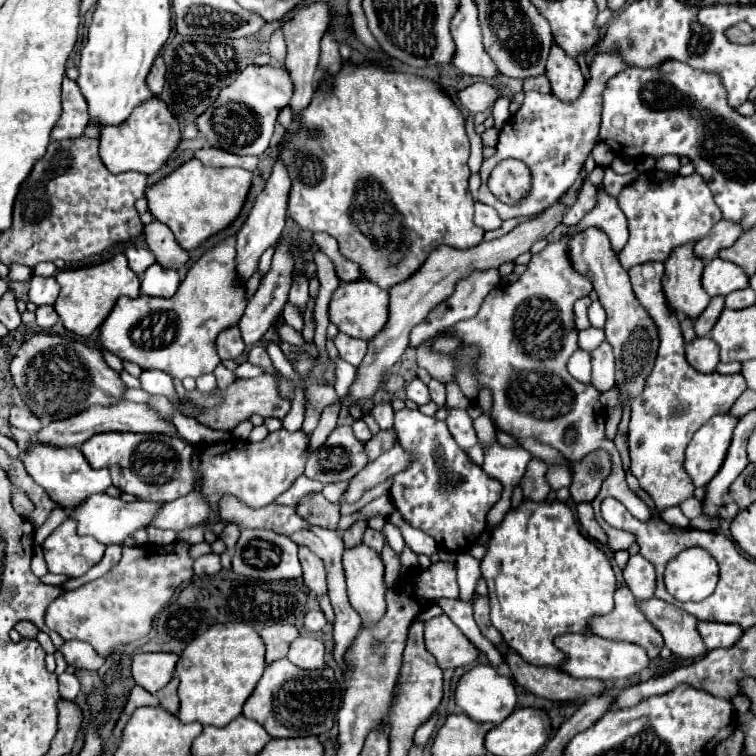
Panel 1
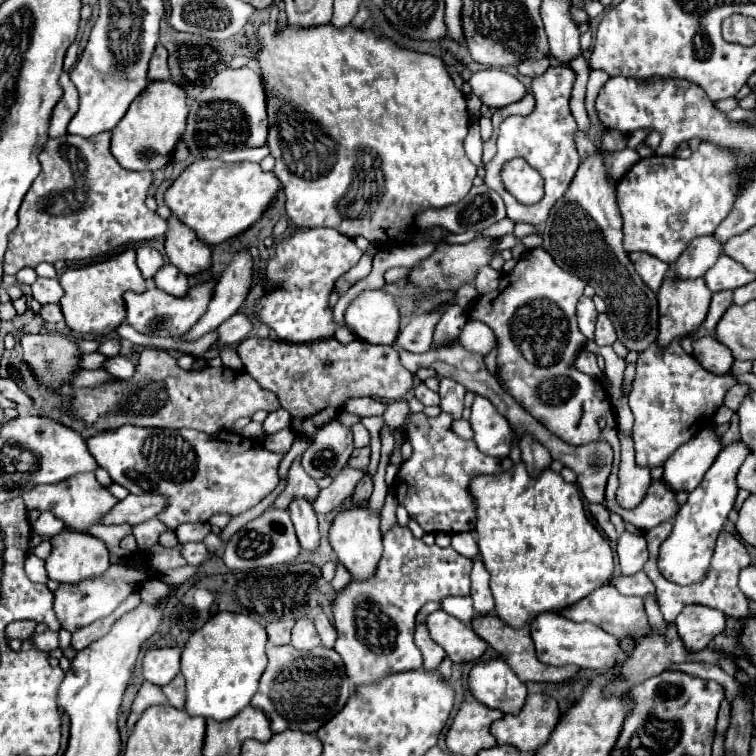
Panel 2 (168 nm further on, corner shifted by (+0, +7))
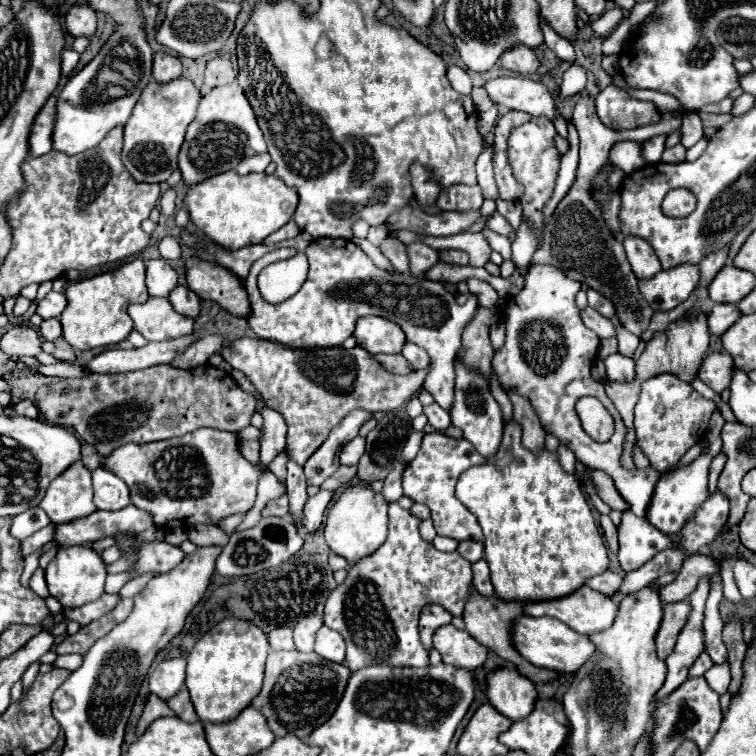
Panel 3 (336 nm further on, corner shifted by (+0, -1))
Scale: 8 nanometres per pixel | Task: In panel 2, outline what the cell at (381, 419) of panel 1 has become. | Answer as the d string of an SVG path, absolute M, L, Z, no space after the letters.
M350 399L344 405L344 411L348 413L356 413L360 417L368 417L368 415L382 415L386 409L384 403L376 401L376 399Z

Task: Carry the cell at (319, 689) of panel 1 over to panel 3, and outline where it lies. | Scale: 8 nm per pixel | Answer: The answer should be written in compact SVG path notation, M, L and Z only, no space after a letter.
M272 651L266 661L264 687L252 699L252 707L266 717L268 727L276 737L296 735L306 741L308 735L324 725L332 717L332 711L336 711L336 703L340 703L344 687L348 685L348 675L348 667L326 661L316 653Z

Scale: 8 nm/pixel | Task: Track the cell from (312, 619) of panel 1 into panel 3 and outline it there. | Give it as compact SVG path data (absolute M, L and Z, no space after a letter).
M322 625L316 635L316 649L314 651L328 661L344 663L344 639L334 629L328 629L326 625Z

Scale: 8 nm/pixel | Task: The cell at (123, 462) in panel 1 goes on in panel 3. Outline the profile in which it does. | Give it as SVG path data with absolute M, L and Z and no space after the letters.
M196 429L184 437L144 445L128 443L112 451L112 455L104 457L102 467L120 477L128 485L132 505L148 511L154 517L156 527L160 529L170 529L172 525L182 527L196 527L202 523L218 525L228 515L250 511L256 501L258 481L264 473L264 465L254 465L242 457L238 441L232 433L216 429Z

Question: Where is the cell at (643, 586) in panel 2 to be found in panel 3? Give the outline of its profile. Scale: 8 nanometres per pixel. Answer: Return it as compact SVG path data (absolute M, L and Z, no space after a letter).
M604 571L602 575L596 575L592 579L586 581L588 587L604 593L604 595L610 595L610 597L616 597L618 591L620 591L620 583L624 579L618 575L618 573L612 573L612 571Z

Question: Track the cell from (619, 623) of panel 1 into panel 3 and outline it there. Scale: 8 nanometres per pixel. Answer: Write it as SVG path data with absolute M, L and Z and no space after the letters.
M588 585L580 587L566 599L554 599L544 603L528 603L524 611L532 617L552 617L566 623L570 629L590 635L608 629L618 611L618 601L612 597L592 591Z

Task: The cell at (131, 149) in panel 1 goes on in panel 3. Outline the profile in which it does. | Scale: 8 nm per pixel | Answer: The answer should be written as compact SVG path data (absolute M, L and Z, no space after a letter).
M174 79L170 83L156 83L156 81L150 81L136 107L132 109L132 115L128 119L128 123L124 125L124 147L122 147L122 163L124 167L132 173L132 177L136 181L146 181L146 183L164 183L170 173L176 169L176 155L180 151L180 145L184 141L184 135L186 135L186 127L190 125L190 121L194 119L196 115L196 107L200 103L200 91L194 87L194 83L190 83L188 79Z

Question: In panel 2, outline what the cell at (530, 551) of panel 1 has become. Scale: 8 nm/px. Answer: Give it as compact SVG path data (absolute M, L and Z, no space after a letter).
M522 461L502 473L478 473L472 477L468 491L476 505L480 557L484 557L484 563L492 575L490 589L496 597L496 615L500 615L500 619L504 619L510 627L528 625L544 611L560 611L570 607L576 603L576 599L584 599L612 577L612 549L586 517L578 485L566 483L560 473L552 471L550 467L540 471L536 477L528 475Z

